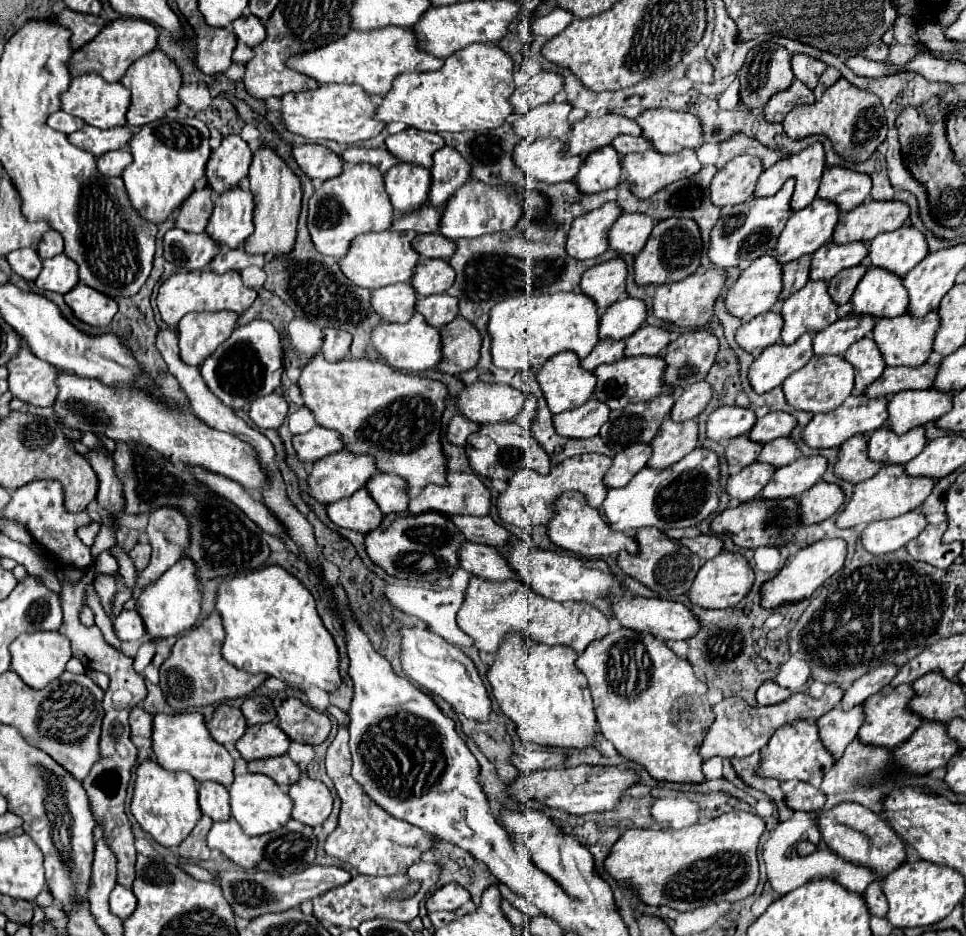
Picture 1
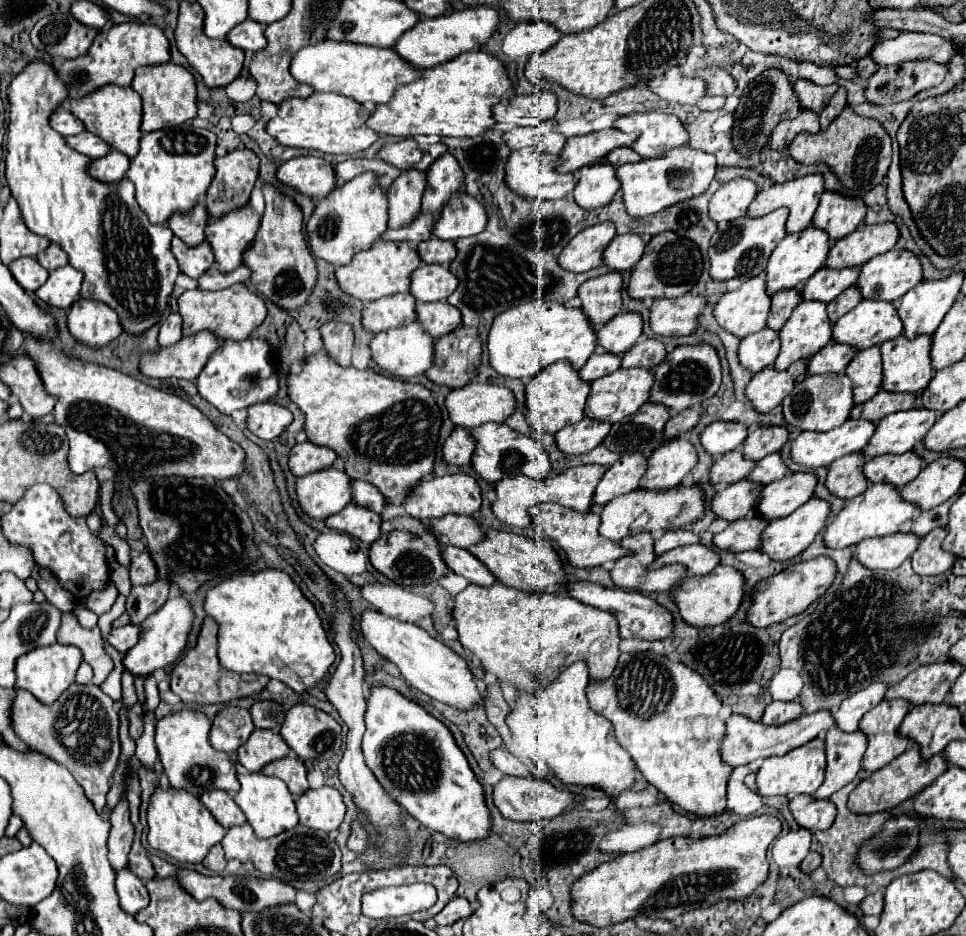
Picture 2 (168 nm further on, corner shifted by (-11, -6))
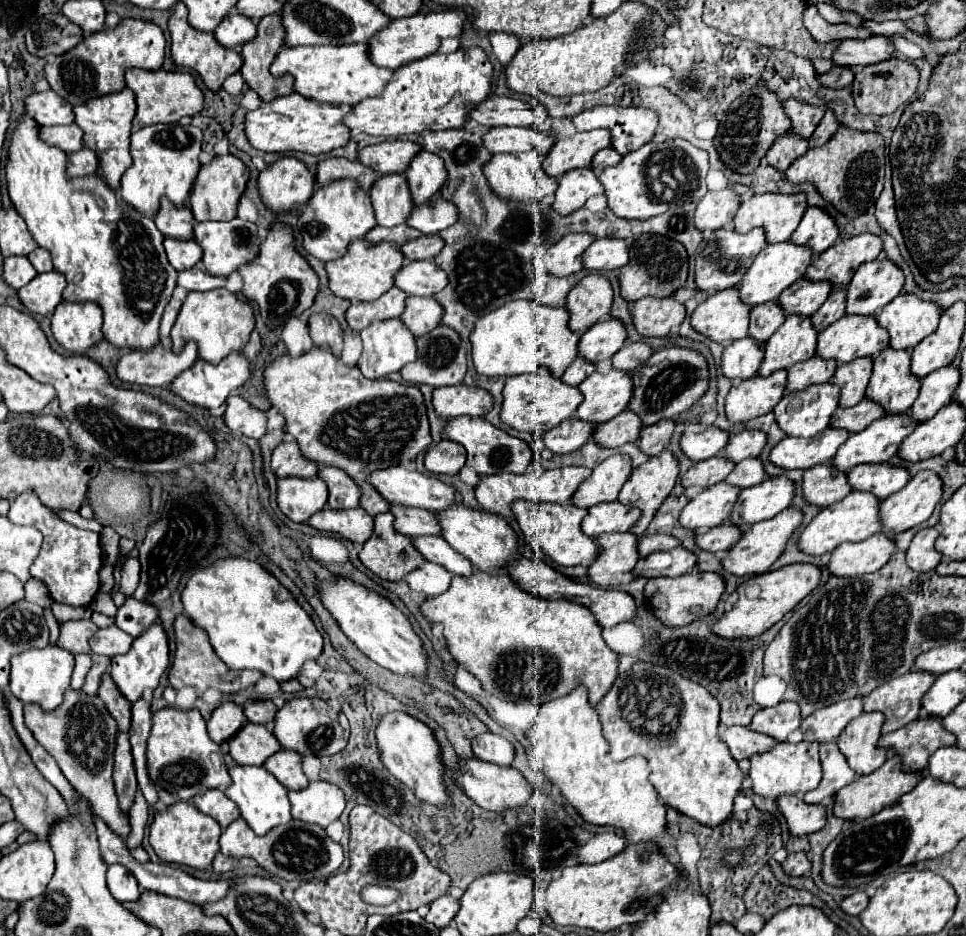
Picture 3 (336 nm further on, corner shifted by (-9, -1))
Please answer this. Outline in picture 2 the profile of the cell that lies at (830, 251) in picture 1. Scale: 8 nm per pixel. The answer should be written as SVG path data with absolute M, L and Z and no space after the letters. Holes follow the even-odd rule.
M820 268L808 282L802 286L800 296L802 300L818 300L818 302L832 302L840 292L850 288L856 282L858 270L824 270Z

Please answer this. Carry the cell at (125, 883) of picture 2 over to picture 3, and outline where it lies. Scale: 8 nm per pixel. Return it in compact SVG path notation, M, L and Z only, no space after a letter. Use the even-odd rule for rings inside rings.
M108 865L106 879L108 879L108 889L116 901L124 903L124 901L136 901L140 897L138 881L134 881L134 875L126 867Z

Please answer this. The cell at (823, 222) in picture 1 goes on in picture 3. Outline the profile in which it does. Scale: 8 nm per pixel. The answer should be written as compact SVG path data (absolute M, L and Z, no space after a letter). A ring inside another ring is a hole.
M784 241L782 245L766 245L762 253L754 259L752 267L746 271L740 289L740 297L748 305L760 305L766 301L776 301L780 293L790 287L796 279L804 277L806 269L810 267L812 261L812 249L806 249L804 245L794 245L792 241Z

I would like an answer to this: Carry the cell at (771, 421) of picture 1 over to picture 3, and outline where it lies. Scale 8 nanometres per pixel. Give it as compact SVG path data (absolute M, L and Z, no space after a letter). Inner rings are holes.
M746 429L738 435L732 435L732 439L726 445L726 457L734 463L740 463L748 457L758 457L768 441L768 435L758 429Z

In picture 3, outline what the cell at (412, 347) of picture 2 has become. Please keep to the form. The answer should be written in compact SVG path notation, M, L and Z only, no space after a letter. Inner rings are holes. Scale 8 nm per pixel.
M400 319L374 321L366 329L360 331L360 337L364 343L364 351L362 351L362 357L358 359L358 367L360 367L362 375L368 379L382 379L390 373L396 373L418 357L416 337L406 329L406 325L402 325Z

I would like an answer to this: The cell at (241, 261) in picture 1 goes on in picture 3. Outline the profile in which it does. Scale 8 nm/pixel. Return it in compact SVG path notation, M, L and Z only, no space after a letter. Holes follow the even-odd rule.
M198 263L192 269L186 269L186 271L182 271L178 275L178 285L186 287L188 291L208 291L208 289L212 289L212 285L214 285L214 289L224 287L226 285L226 277L210 277L202 269L202 263Z

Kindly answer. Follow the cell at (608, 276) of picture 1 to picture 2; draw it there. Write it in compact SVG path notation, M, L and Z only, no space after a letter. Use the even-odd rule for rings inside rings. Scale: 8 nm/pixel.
M608 272L586 280L578 288L578 298L582 300L582 312L594 326L606 324L622 310L622 276Z

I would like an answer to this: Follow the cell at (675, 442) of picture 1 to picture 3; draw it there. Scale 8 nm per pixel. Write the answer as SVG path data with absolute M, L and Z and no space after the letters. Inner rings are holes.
M664 449L660 455L650 457L644 465L640 465L640 467L636 467L636 469L632 471L630 479L624 483L624 487L622 487L622 491L620 491L620 497L618 497L618 499L620 499L622 503L626 503L626 505L634 505L634 507L642 509L640 521L630 529L632 533L642 535L642 533L646 531L646 527L648 527L648 523L652 521L656 509L662 505L662 501L664 501L664 499L670 495L670 491L674 489L676 479L678 479L678 473L680 473L680 463L678 463L678 459L676 459L676 455L674 455L672 451L668 451L668 449Z

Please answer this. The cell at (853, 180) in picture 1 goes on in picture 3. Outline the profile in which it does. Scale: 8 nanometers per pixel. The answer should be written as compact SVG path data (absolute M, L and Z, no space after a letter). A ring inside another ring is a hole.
M808 207L798 229L792 235L794 243L810 245L814 253L822 253L840 239L836 221L822 207Z

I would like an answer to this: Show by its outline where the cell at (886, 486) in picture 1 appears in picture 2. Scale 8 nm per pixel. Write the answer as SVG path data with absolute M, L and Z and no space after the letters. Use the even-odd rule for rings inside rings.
M868 486L864 494L846 500L844 508L836 514L836 518L824 530L824 546L828 548L848 548L864 538L880 538L894 534L898 526L910 518L914 518L918 510L912 510L908 502L900 502L898 490L888 490L888 486Z

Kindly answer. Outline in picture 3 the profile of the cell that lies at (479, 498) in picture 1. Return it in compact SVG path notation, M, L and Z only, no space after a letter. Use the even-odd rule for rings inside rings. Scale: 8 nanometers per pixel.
M388 467L388 469L380 469L374 471L368 481L376 487L376 491L380 491L380 495L384 495L390 503L398 503L404 507L420 507L420 509L430 509L430 511L442 511L448 509L450 505L456 503L456 487L444 483L442 479L438 479L436 475L428 475L428 473L420 473L412 467Z

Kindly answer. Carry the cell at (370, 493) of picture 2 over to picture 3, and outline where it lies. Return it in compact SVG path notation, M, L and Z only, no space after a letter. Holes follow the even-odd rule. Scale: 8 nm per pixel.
M320 469L318 477L322 477L328 483L328 505L332 509L350 509L350 507L358 507L358 497L362 493L358 493L358 485L354 485L354 481L350 481L350 477L346 477L346 473L342 473L342 469Z

